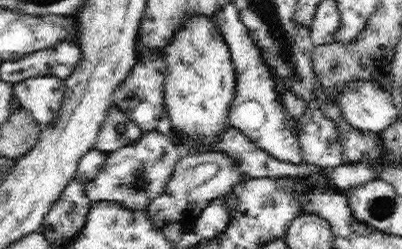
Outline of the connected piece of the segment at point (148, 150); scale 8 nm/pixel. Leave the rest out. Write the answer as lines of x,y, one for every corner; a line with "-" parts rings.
148,131
142,138
129,146
124,146
115,152
108,154
102,169
98,171
96,178
88,185
89,197
92,204
98,201
114,201
116,204
130,210
144,210
153,198
162,196
166,192
166,183
170,180
177,163
188,154
183,146
175,146
166,134
157,131

